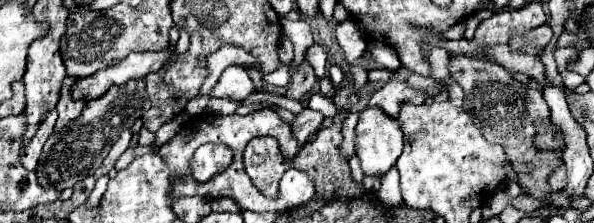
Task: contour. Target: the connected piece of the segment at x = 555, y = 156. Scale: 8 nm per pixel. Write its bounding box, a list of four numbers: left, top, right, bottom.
[447,55,565,199]

